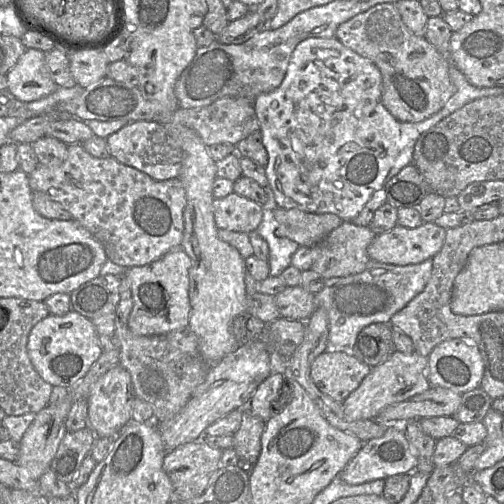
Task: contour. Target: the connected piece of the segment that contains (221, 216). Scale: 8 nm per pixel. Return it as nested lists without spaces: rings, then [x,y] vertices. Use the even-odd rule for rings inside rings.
[[[232,192],[224,198],[214,198],[213,210],[218,229],[250,234],[263,217],[262,205]]]

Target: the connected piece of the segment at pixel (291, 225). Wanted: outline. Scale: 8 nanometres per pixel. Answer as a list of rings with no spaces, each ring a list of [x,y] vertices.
[[[277,207],[274,217],[278,223],[276,236],[289,238],[305,247],[317,245],[343,223],[339,216],[332,213],[315,214],[297,208]]]

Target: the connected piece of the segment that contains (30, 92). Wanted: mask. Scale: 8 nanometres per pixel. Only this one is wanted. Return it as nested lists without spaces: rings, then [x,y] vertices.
[[[26,49],[7,73],[7,90],[17,100],[29,103],[42,99],[59,88],[46,68],[45,55],[37,49]]]

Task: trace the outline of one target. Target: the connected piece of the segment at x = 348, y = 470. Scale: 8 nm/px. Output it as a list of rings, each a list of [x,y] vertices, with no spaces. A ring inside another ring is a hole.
[[[389,424],[384,435],[364,442],[361,449],[339,474],[349,485],[359,485],[374,480],[385,480],[398,474],[408,474],[415,471],[417,459],[412,453],[410,444],[401,424]]]

